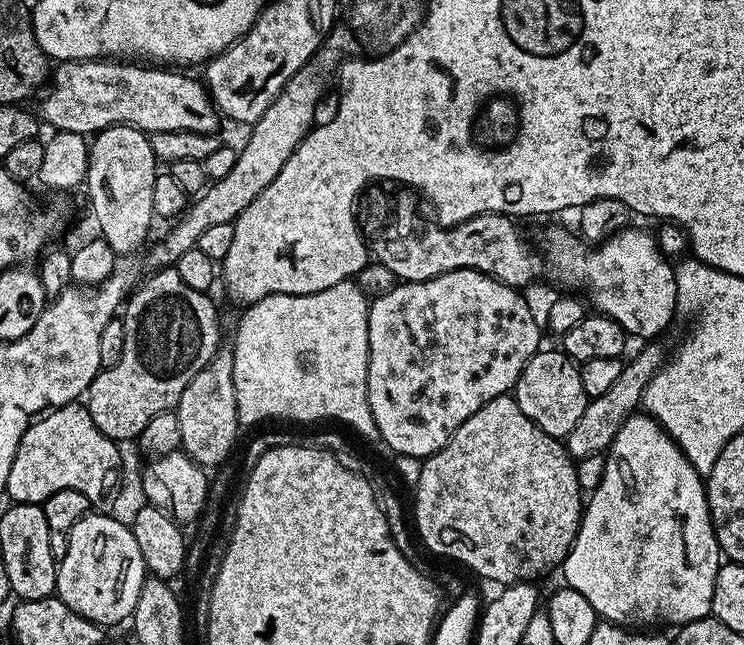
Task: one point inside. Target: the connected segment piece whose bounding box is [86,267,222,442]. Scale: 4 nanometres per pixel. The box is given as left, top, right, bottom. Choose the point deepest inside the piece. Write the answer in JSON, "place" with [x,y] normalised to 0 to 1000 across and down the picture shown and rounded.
{"place":[231,513]}

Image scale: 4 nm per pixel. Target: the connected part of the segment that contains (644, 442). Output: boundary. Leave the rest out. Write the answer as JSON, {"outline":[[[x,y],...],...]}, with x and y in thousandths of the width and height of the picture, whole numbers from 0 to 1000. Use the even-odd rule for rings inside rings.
{"outline":[[[851,642],[836,654],[831,673],[823,690],[817,693],[812,713],[812,733],[806,738],[806,752],[796,769],[796,777],[789,777],[780,803],[780,820],[772,834],[763,864],[758,867],[755,888],[757,904],[762,910],[777,916],[788,933],[793,933],[808,963],[835,971],[876,971],[871,967],[909,967],[918,971],[942,961],[957,947],[960,927],[960,902],[970,873],[968,843],[962,837],[962,823],[957,819],[957,798],[952,795],[952,766],[948,746],[927,722],[922,704],[917,704],[914,693],[901,679],[901,673],[879,650],[870,642]]]}

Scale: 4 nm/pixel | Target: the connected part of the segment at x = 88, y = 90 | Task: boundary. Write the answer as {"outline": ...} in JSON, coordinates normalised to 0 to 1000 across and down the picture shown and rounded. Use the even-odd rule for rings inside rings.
{"outline":[[[156,90],[87,93],[69,107],[67,129],[52,144],[51,180],[63,197],[66,192],[66,200],[110,208],[114,214],[155,192],[168,192],[200,208],[218,202],[255,202],[261,208],[294,206],[298,175],[280,138],[265,119],[262,124],[242,112],[246,110],[233,109],[226,102],[195,102],[188,96],[163,96]]]}

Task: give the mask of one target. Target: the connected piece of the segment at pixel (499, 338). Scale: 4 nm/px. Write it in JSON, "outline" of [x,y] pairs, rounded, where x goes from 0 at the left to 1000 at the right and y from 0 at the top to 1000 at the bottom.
{"outline":[[[617,416],[616,419],[605,419],[599,425],[589,425],[589,431],[578,431],[577,434],[569,434],[567,437],[538,437],[534,439],[532,445],[526,447],[519,456],[504,460],[496,470],[495,474],[495,622],[497,623],[497,642],[503,642],[503,654],[508,660],[508,673],[511,674],[511,682],[513,688],[527,699],[527,704],[532,707],[556,707],[560,710],[574,710],[582,707],[589,698],[594,698],[594,691],[599,691],[602,681],[612,673],[616,667],[616,660],[621,660],[621,654],[626,654],[626,648],[632,648],[632,642],[637,642],[648,629],[653,629],[653,623],[659,623],[664,617],[676,614],[679,611],[687,609],[694,600],[696,586],[702,580],[702,574],[707,567],[707,561],[712,561],[712,555],[720,546],[727,544],[728,533],[726,533],[726,509],[728,515],[728,502],[720,498],[720,490],[715,485],[715,478],[712,473],[704,467],[706,454],[703,451],[680,443],[673,437],[673,434],[665,434],[659,431],[653,425],[648,425],[642,419],[636,416]]]}

